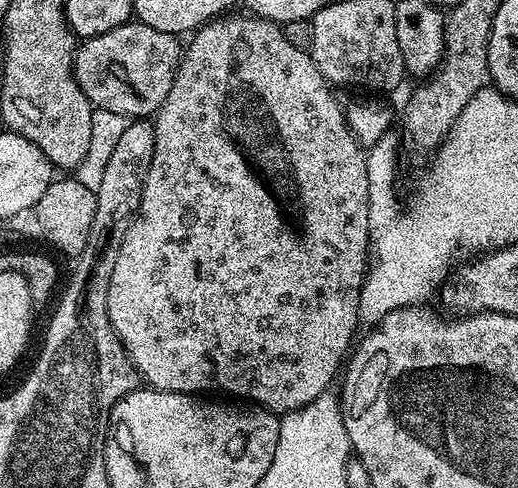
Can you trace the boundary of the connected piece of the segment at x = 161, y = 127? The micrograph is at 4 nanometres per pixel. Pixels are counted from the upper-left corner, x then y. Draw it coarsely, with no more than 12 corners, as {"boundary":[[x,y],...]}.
{"boundary":[[266,18],[192,35],[107,312],[288,414],[359,327],[366,151]]}

